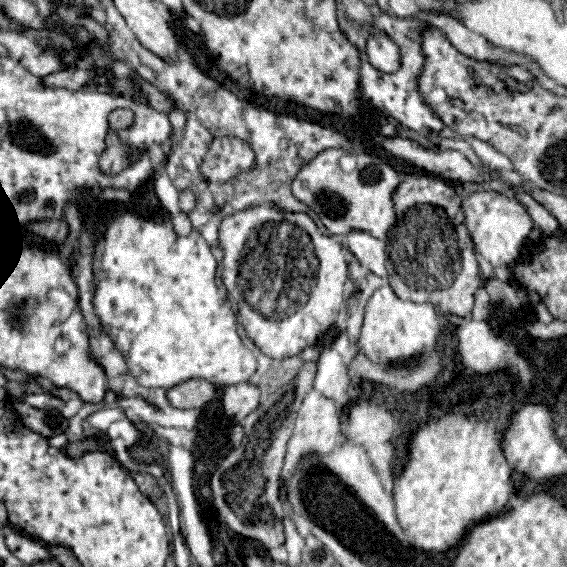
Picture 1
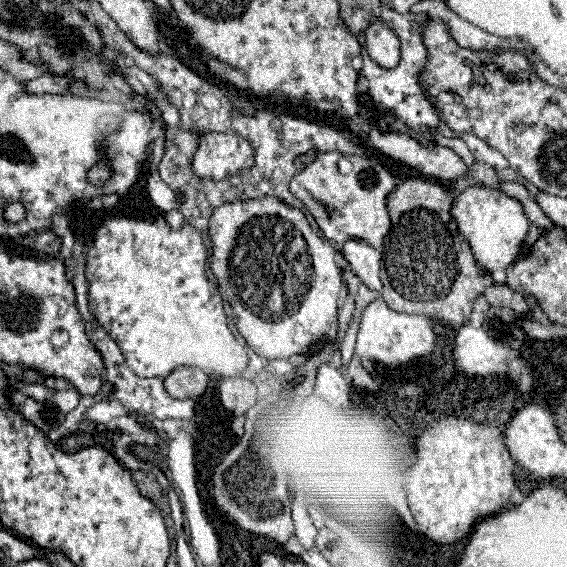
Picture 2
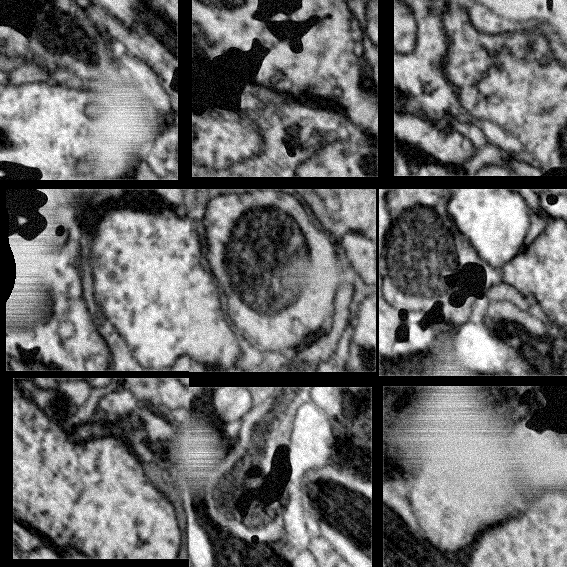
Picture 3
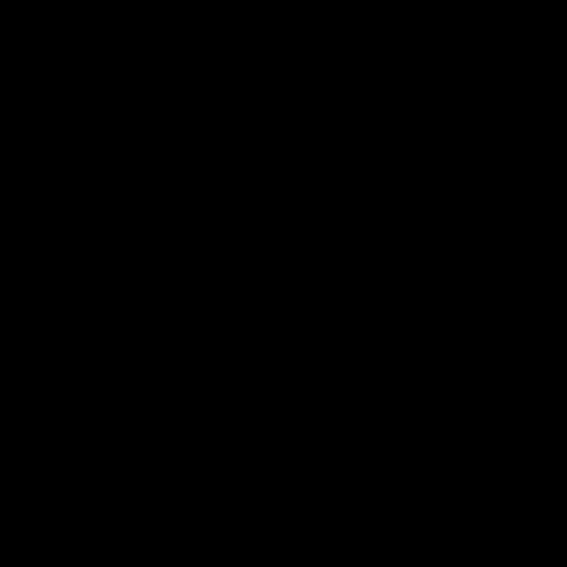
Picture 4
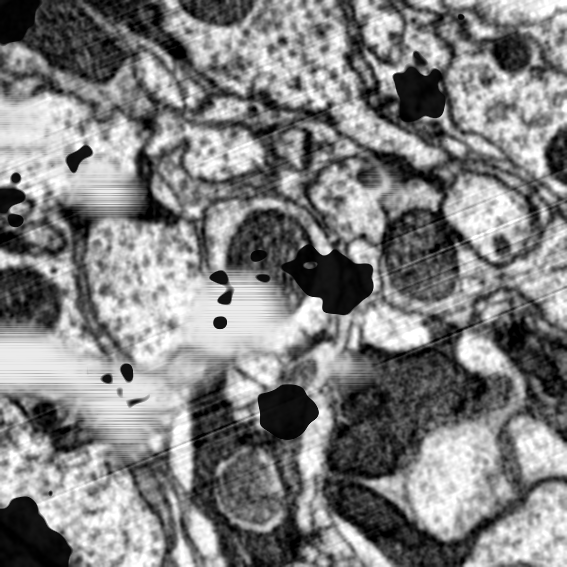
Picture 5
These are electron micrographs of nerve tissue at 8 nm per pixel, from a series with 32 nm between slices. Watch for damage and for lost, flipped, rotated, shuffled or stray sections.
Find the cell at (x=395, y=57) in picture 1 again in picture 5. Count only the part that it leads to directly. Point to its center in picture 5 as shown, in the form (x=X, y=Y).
(x=382, y=26)

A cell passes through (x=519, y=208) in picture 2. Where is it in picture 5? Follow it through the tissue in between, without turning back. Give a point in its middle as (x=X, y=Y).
(x=496, y=220)

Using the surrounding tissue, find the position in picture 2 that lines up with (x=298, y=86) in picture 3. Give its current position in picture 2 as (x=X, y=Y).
(x=296, y=99)

